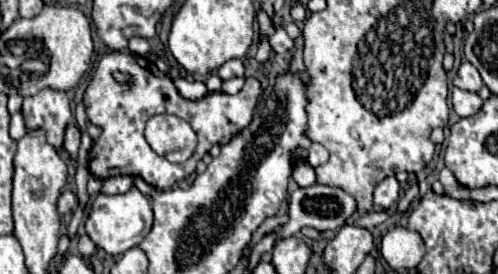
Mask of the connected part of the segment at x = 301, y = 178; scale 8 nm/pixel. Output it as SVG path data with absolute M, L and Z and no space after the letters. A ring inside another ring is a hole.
M299 160L295 166L293 166L293 180L301 186L301 188L309 188L317 182L317 176L315 176L315 168L309 166L309 162L305 160Z

